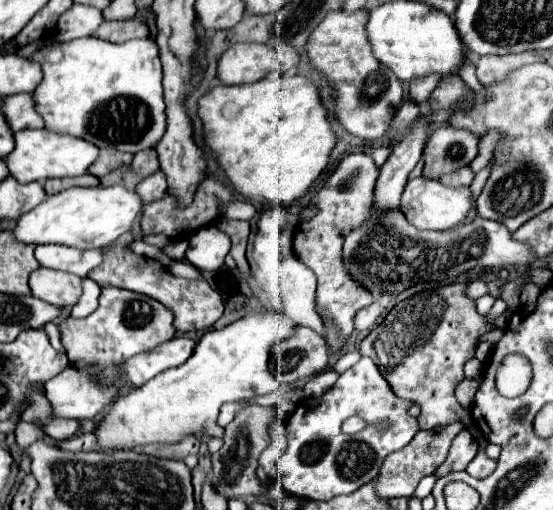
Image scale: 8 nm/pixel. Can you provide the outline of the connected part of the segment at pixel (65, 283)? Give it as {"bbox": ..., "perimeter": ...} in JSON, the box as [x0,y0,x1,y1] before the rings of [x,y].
{"bbox":[30,268,82,306],"perimeter":[[[38,268],[30,276],[32,296],[54,306],[74,306],[82,294],[82,278],[68,272]]]}

